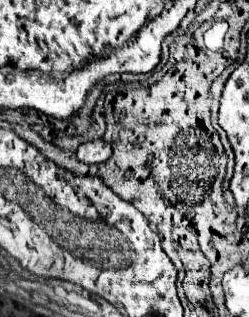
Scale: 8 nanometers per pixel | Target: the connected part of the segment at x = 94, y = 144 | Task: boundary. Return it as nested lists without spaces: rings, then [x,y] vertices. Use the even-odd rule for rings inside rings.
[[[104,139],[82,143],[76,151],[78,161],[84,161],[84,163],[102,163],[102,161],[110,159],[110,155],[112,155],[112,147]]]

